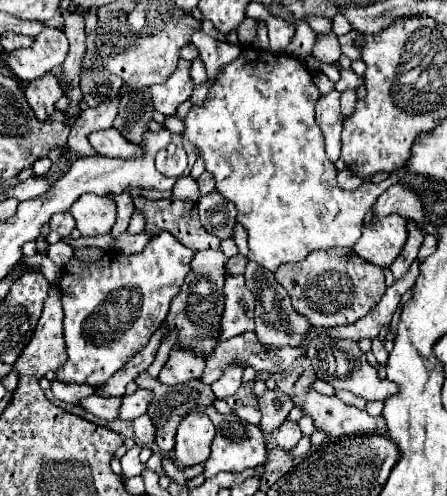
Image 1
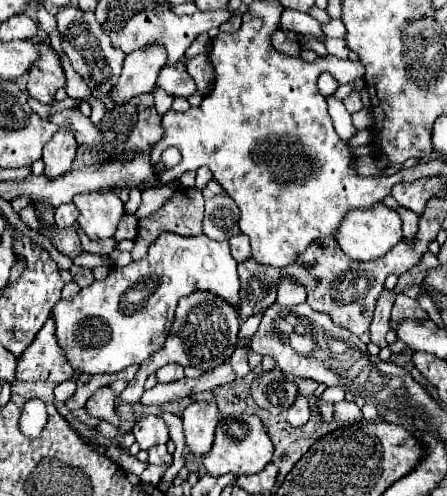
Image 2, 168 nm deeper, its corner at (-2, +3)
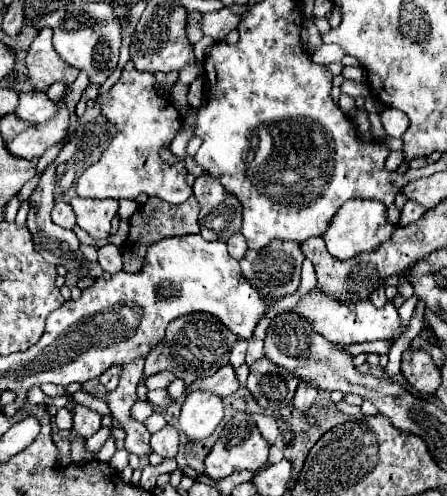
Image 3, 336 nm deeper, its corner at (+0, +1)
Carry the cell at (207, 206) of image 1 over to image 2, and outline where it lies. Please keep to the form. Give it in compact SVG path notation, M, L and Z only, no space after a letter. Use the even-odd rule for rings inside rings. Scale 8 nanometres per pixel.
M210 180L204 186L202 196L206 200L204 234L212 240L228 240L230 236L238 234L240 210L234 200L222 190L222 186L216 180Z

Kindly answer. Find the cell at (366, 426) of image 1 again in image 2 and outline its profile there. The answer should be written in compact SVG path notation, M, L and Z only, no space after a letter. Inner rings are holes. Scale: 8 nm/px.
M342 400L334 406L334 418L340 422L356 422L356 420L362 420L362 412L354 402Z

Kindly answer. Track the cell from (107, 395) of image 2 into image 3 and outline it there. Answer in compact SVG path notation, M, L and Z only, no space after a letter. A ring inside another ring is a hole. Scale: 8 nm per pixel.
M72 402L74 410L74 432L82 438L90 438L100 426L102 426L102 416L78 402Z

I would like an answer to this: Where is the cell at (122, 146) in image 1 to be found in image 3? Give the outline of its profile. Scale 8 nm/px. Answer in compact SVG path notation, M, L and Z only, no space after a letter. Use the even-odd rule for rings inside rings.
M44 92L20 94L20 104L16 114L28 122L48 122L58 114L56 102L52 102Z

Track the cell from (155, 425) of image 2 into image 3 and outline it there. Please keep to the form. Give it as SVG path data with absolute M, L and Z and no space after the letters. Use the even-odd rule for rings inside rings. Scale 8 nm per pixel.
M164 426L162 430L154 432L150 438L152 450L164 458L174 458L178 452L178 430L172 426Z

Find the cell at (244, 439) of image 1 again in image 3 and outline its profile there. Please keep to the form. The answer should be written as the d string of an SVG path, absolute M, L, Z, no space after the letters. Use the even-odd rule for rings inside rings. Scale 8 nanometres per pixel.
M236 414L232 420L226 422L224 430L220 432L216 444L212 446L210 454L204 458L204 466L206 466L206 474L214 480L218 478L226 478L228 474L236 472L236 470L260 470L266 462L268 462L268 442L262 438L260 430L256 428L256 424L250 420L248 414Z

